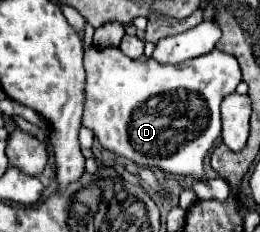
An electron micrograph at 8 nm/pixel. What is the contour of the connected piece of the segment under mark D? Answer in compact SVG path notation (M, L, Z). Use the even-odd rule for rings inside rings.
M87 48L85 50L85 112L83 112L83 126L93 132L99 144L115 152L123 158L129 158L137 166L143 168L159 168L165 174L181 174L193 176L196 180L207 182L205 176L205 158L215 140L221 136L221 114L219 106L225 96L233 94L237 84L241 82L241 68L235 56L211 50L209 54L197 56L189 62L181 62L177 66L159 64L153 58L147 60L131 60L119 48ZM195 102L195 112L189 110Z

